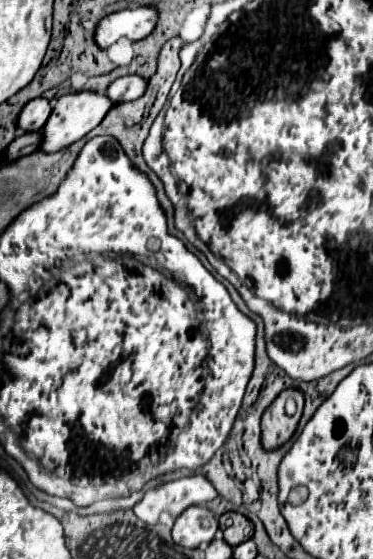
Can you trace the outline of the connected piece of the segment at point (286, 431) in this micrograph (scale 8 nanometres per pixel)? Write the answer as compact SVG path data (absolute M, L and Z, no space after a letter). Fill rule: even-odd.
M285 389L263 413L263 419L261 419L263 447L277 449L283 443L287 443L297 429L297 423L301 419L301 411L303 411L303 393L299 389ZM289 397L293 397L297 401L295 415L285 413L285 401Z

